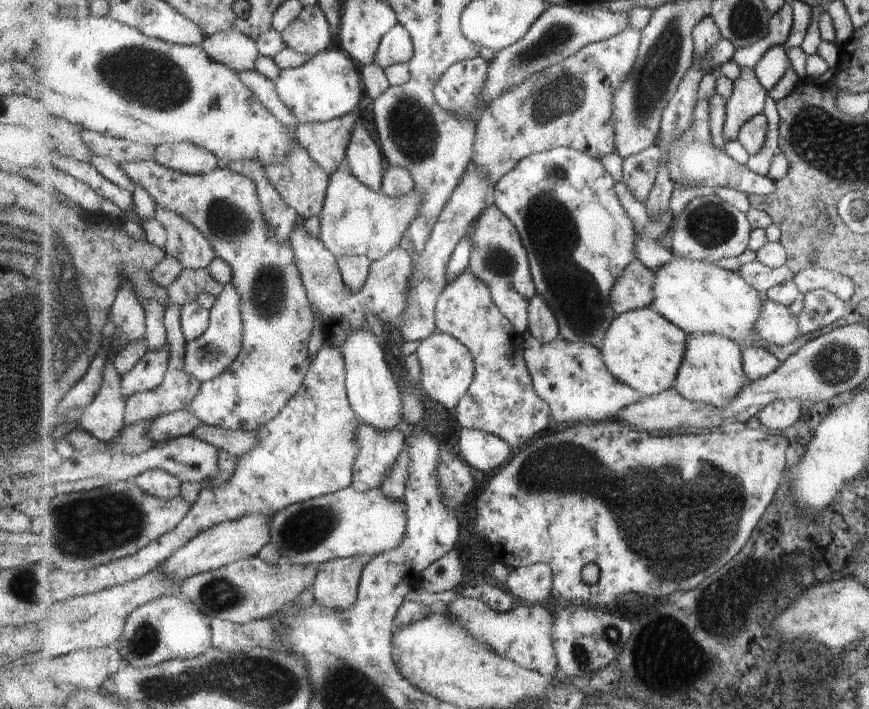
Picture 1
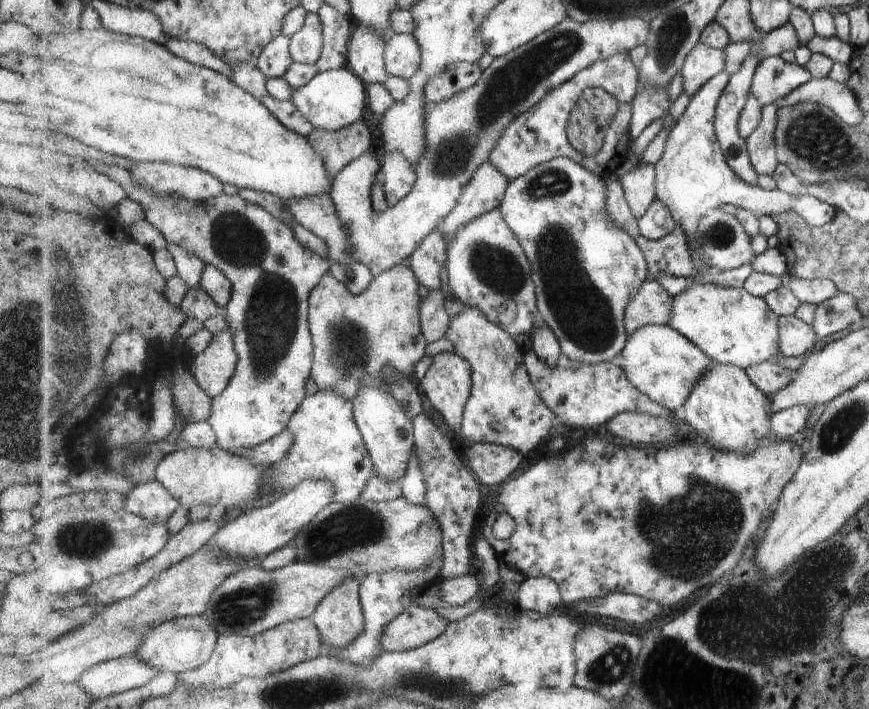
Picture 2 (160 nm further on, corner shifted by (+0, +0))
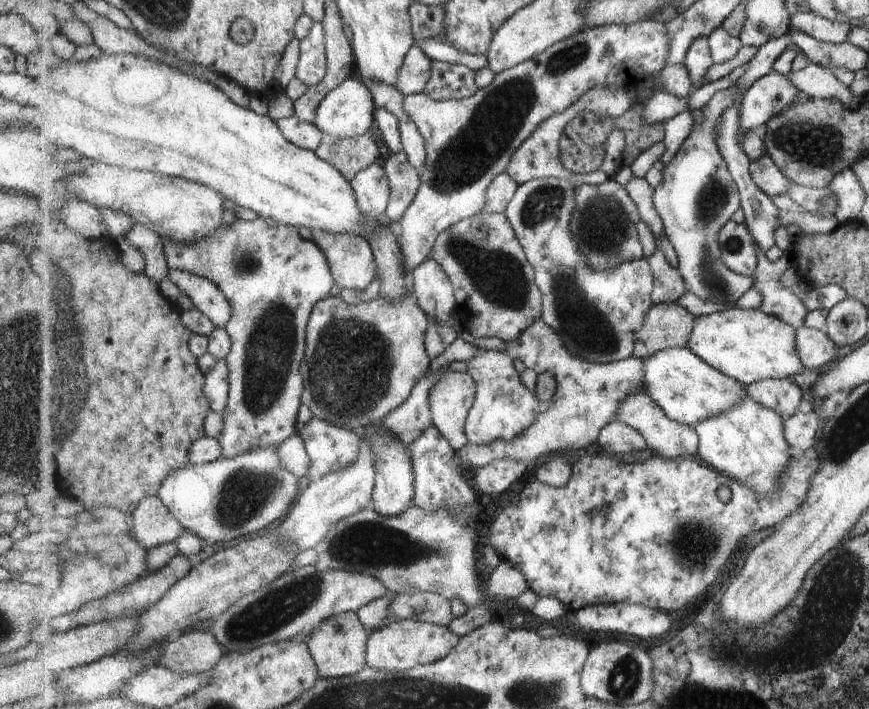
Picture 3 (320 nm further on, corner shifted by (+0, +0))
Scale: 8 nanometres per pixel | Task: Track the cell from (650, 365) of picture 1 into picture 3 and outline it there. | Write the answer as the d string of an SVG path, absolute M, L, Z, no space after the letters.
M671 347L643 359L646 390L669 418L693 427L714 415L733 410L745 397L746 387L699 358L690 347Z

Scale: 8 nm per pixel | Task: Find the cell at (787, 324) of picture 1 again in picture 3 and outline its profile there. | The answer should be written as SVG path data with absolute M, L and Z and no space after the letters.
M801 326L795 330L799 358L806 368L826 368L837 358L836 345L825 331Z

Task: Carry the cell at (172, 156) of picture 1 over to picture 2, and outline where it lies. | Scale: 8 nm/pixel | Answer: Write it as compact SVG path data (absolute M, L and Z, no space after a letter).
M171 162L139 163L135 178L141 186L149 186L163 196L181 196L191 202L207 202L223 192L223 184L207 174L207 170L195 170L193 166L181 166Z

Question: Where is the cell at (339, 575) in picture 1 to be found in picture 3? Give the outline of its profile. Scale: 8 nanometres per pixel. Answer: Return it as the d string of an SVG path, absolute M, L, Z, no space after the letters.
M345 613L327 619L313 634L309 634L308 645L315 662L318 664L321 679L350 677L365 668L370 638L366 624L360 614Z

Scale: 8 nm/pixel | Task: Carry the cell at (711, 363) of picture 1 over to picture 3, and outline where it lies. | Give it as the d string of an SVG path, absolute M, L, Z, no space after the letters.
M747 390L744 400L733 410L698 422L694 429L700 436L698 458L703 464L738 479L739 483L747 482L747 486L753 486L759 494L767 494L767 498L777 490L779 478L783 478L787 466L791 465L794 451L784 434L784 418L775 410L755 402Z

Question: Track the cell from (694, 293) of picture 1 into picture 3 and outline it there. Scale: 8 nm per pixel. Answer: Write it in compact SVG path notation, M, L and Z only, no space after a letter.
M735 306L696 319L689 347L712 367L747 387L767 378L791 378L803 370L795 330L761 308Z

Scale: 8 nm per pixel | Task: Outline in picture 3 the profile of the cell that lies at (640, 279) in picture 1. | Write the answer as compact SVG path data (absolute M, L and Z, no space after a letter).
M677 303L652 305L638 332L634 355L648 359L671 347L689 347L696 318Z

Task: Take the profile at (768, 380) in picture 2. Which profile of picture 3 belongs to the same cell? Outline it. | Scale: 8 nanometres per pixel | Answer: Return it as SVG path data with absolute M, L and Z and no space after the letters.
M791 378L759 380L747 386L746 390L755 402L775 410L782 418L798 414L801 400L806 397L802 388Z

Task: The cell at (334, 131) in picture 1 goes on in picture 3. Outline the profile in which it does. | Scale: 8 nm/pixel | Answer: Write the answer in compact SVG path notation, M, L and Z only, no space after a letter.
M369 131L359 138L342 139L324 133L319 148L315 151L319 158L331 163L346 179L355 180L357 174L379 160L379 146L375 144L375 138Z

